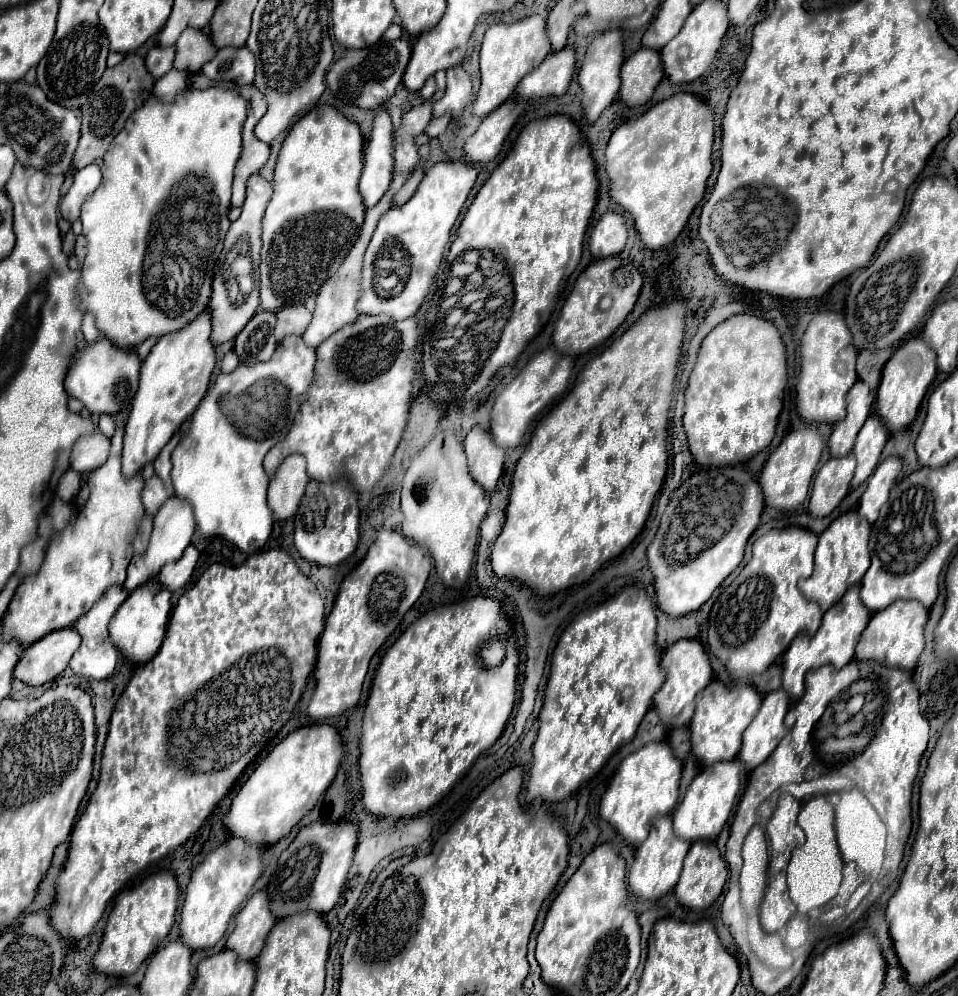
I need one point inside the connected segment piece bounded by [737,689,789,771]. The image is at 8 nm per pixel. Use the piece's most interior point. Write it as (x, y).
(766, 730)

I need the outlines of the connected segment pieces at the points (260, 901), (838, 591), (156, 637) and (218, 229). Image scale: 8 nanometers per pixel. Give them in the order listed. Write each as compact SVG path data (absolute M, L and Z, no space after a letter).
M257 891L237 913L235 929L227 937L225 949L233 949L241 959L253 961L261 953L273 925L275 917L269 911L267 893Z
M847 511L819 535L819 545L815 551L815 571L809 579L801 579L799 587L807 599L815 601L821 607L823 613L833 607L833 603L837 603L851 585L859 583L869 569L869 533L869 523L865 523L865 519L857 515L857 511Z
M145 583L139 585L135 591L131 591L129 597L123 601L123 605L117 609L117 613L109 623L109 635L113 643L117 643L125 659L137 665L145 665L149 659L153 659L153 655L159 651L163 643L169 615L171 615L171 593L167 589L159 589L153 583Z
M211 87L203 91L191 91L187 89L177 97L173 105L163 105L157 99L149 99L139 111L135 111L121 133L113 139L109 151L103 157L103 183L101 187L83 203L81 209L81 221L83 221L83 237L87 239L87 257L81 267L81 283L79 283L79 299L81 299L81 311L91 313L95 317L97 329L113 341L121 349L133 349L141 345L149 337L163 337L167 333L179 331L185 325L189 325L197 315L201 315L211 297L211 281L213 281L213 269L215 261L223 251L225 235L229 231L229 207L231 207L231 183L233 183L233 169L241 155L241 129L247 117L247 103L241 99L235 91Z

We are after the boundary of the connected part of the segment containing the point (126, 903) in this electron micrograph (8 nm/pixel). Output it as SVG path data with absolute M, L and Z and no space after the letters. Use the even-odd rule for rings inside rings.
M167 871L150 875L138 885L121 891L109 913L103 941L93 957L93 965L105 975L133 975L139 965L157 949L157 945L169 935L175 923L177 897L177 879Z

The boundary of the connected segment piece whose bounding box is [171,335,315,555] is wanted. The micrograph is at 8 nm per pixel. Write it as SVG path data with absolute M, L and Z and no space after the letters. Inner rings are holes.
M287 335L273 357L269 361L259 361L255 365L241 363L233 373L221 373L215 385L207 391L205 399L199 403L191 417L189 433L179 441L171 455L171 479L175 485L175 495L187 499L193 505L197 519L197 533L203 537L219 535L237 545L243 553L253 555L261 551L273 531L273 515L275 519L289 519L295 515L299 501L305 493L305 485L309 481L305 471L305 457L289 455L281 467L275 471L269 483L269 475L263 469L263 457L267 451L287 435L295 413L299 411L297 397L307 391L313 379L315 367L315 351L313 347L305 347L301 335Z

